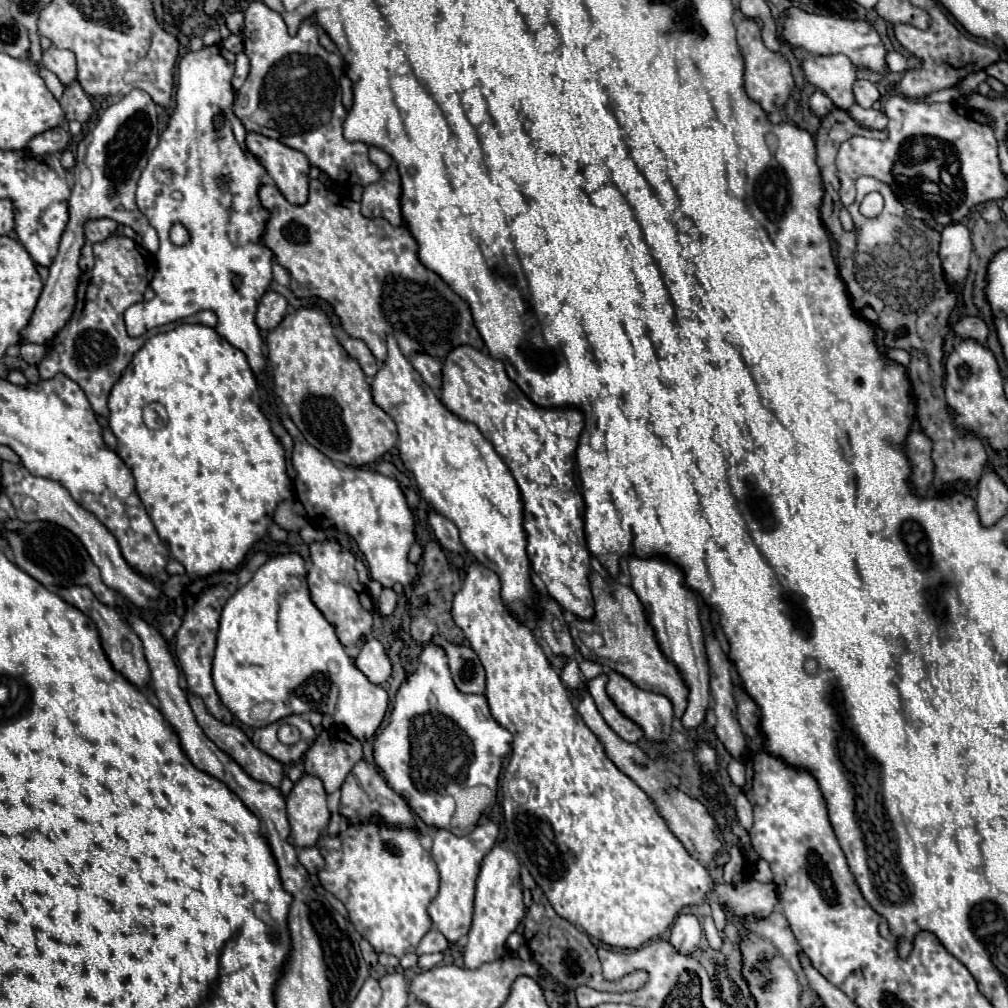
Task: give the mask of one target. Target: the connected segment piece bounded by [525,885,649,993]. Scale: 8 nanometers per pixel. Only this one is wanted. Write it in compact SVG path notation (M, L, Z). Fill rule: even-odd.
M539 885L531 889L531 895L533 895L533 903L531 903L529 913L525 917L527 947L529 947L531 955L533 955L533 959L537 963L541 963L541 967L555 981L559 981L567 991L573 991L579 985L587 985L587 987L597 989L597 991L625 993L625 991L637 991L647 983L647 979L649 979L647 971L635 971L631 975L625 975L619 981L607 981L601 975L601 963L597 959L597 951L595 951L595 945L591 943L591 939L585 933L581 933L575 925L571 925L567 919L559 917L553 911L551 903L547 901L547 897L545 897L545 893L543 893L543 889Z

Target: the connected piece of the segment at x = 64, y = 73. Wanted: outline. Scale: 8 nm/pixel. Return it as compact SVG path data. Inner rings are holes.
M51 47L49 51L43 51L43 63L51 73L59 77L63 87L69 87L77 81L77 63L71 51Z

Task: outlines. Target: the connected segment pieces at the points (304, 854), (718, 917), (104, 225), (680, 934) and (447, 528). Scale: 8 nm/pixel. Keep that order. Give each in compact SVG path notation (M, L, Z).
M301 847L297 855L299 855L299 863L301 863L309 873L317 873L317 871L325 865L325 861L321 859L321 853L319 853L317 847Z
M711 901L710 906L714 913L713 919L717 930L723 931L724 927L726 926L727 920L722 907L716 901Z
M95 219L95 221L85 223L87 241L91 241L91 243L101 243L101 241L109 239L115 231L117 231L117 223L113 223L111 219Z
M681 913L681 915L677 915L677 919L673 921L673 927L671 927L671 939L669 939L669 943L677 951L681 951L685 955L691 955L697 949L699 939L701 939L699 919L693 913Z
M429 511L429 525L433 527L435 537L439 539L439 543L453 553L463 553L463 545L459 541L459 531L455 527L453 521L449 521L447 517L443 517L439 511Z

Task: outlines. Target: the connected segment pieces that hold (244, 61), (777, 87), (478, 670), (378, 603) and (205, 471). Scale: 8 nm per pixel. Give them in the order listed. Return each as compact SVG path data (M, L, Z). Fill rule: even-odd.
M237 53L237 63L235 63L235 77L233 77L233 89L237 91L243 81L247 79L247 73L249 73L249 59L245 53Z
M737 25L737 31L739 31L737 33L737 43L739 43L743 59L745 59L745 91L767 113L771 113L775 107L781 107L787 101L787 97L789 97L789 93L795 85L793 77L791 77L791 67L789 67L783 53L769 51L763 45L759 25Z
M437 639L447 657L453 673L453 681L463 693L483 693L485 691L485 669L471 647L451 645L445 639Z
M383 589L381 595L375 599L375 607L377 607L377 613L381 617L391 615L395 611L395 607L397 607L397 595L395 595L395 591L393 589Z
M183 323L173 331L157 333L149 341L145 341L145 345L133 355L133 359L127 365L125 373L119 377L119 381L111 389L111 393L109 393L109 411L111 411L109 427L111 427L113 435L117 437L117 455L131 469L131 475L135 477L137 495L143 501L143 505L145 505L145 509L147 509L147 513L149 513L149 517L151 517L151 521L153 521L153 525L159 533L159 539L165 543L169 553L187 569L187 575L191 579L207 577L207 575L217 573L217 571L235 571L245 561L251 545L265 535L275 507L283 499L291 497L291 493L293 493L291 481L285 473L285 451L279 445L279 441L275 439L275 435L271 433L267 417L261 413L261 395L259 395L255 375L253 375L253 371L247 363L247 357L237 347L233 347L227 339L223 339L215 329L205 327L205 325L187 325L187 323ZM151 401L159 401L161 405L165 405L165 409L169 413L169 423L159 431L149 431L145 427L143 419L141 419L141 409Z

